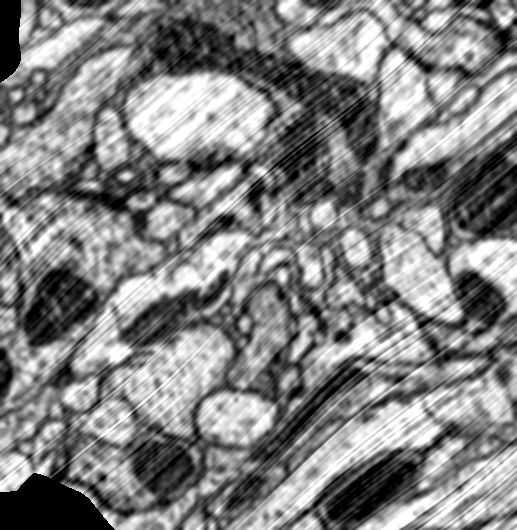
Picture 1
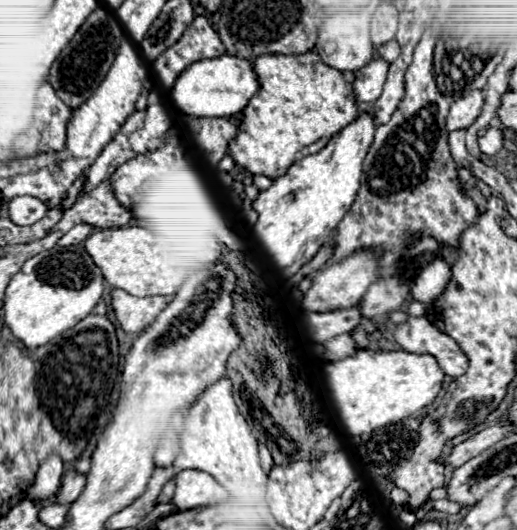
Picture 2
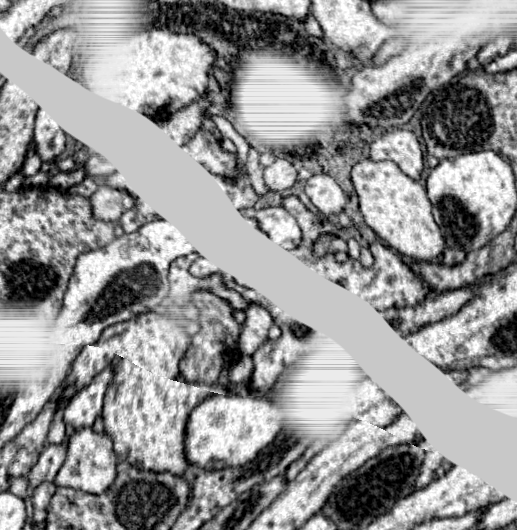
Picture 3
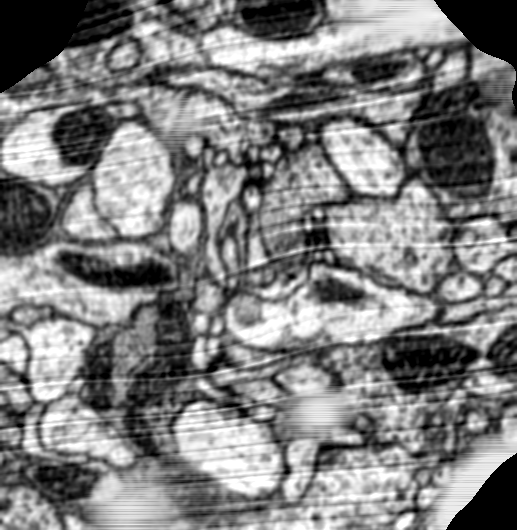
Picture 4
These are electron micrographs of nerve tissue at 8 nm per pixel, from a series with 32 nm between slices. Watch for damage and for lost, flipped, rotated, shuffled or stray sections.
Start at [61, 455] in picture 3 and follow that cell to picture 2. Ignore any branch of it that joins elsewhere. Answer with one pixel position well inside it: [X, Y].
[383, 24]

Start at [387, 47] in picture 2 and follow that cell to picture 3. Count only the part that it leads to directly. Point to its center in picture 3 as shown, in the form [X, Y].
[57, 433]

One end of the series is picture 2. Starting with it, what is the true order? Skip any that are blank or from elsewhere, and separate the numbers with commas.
2, 4, 1, 3

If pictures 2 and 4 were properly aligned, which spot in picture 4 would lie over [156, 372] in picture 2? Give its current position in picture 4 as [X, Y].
[61, 276]

